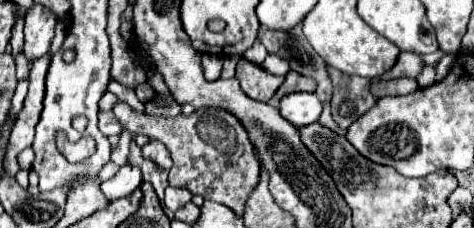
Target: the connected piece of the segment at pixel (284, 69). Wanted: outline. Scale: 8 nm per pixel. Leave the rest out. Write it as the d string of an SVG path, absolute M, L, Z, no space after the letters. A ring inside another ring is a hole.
M267 56L263 62L263 70L269 74L281 74L285 76L289 72L289 64L279 56Z

